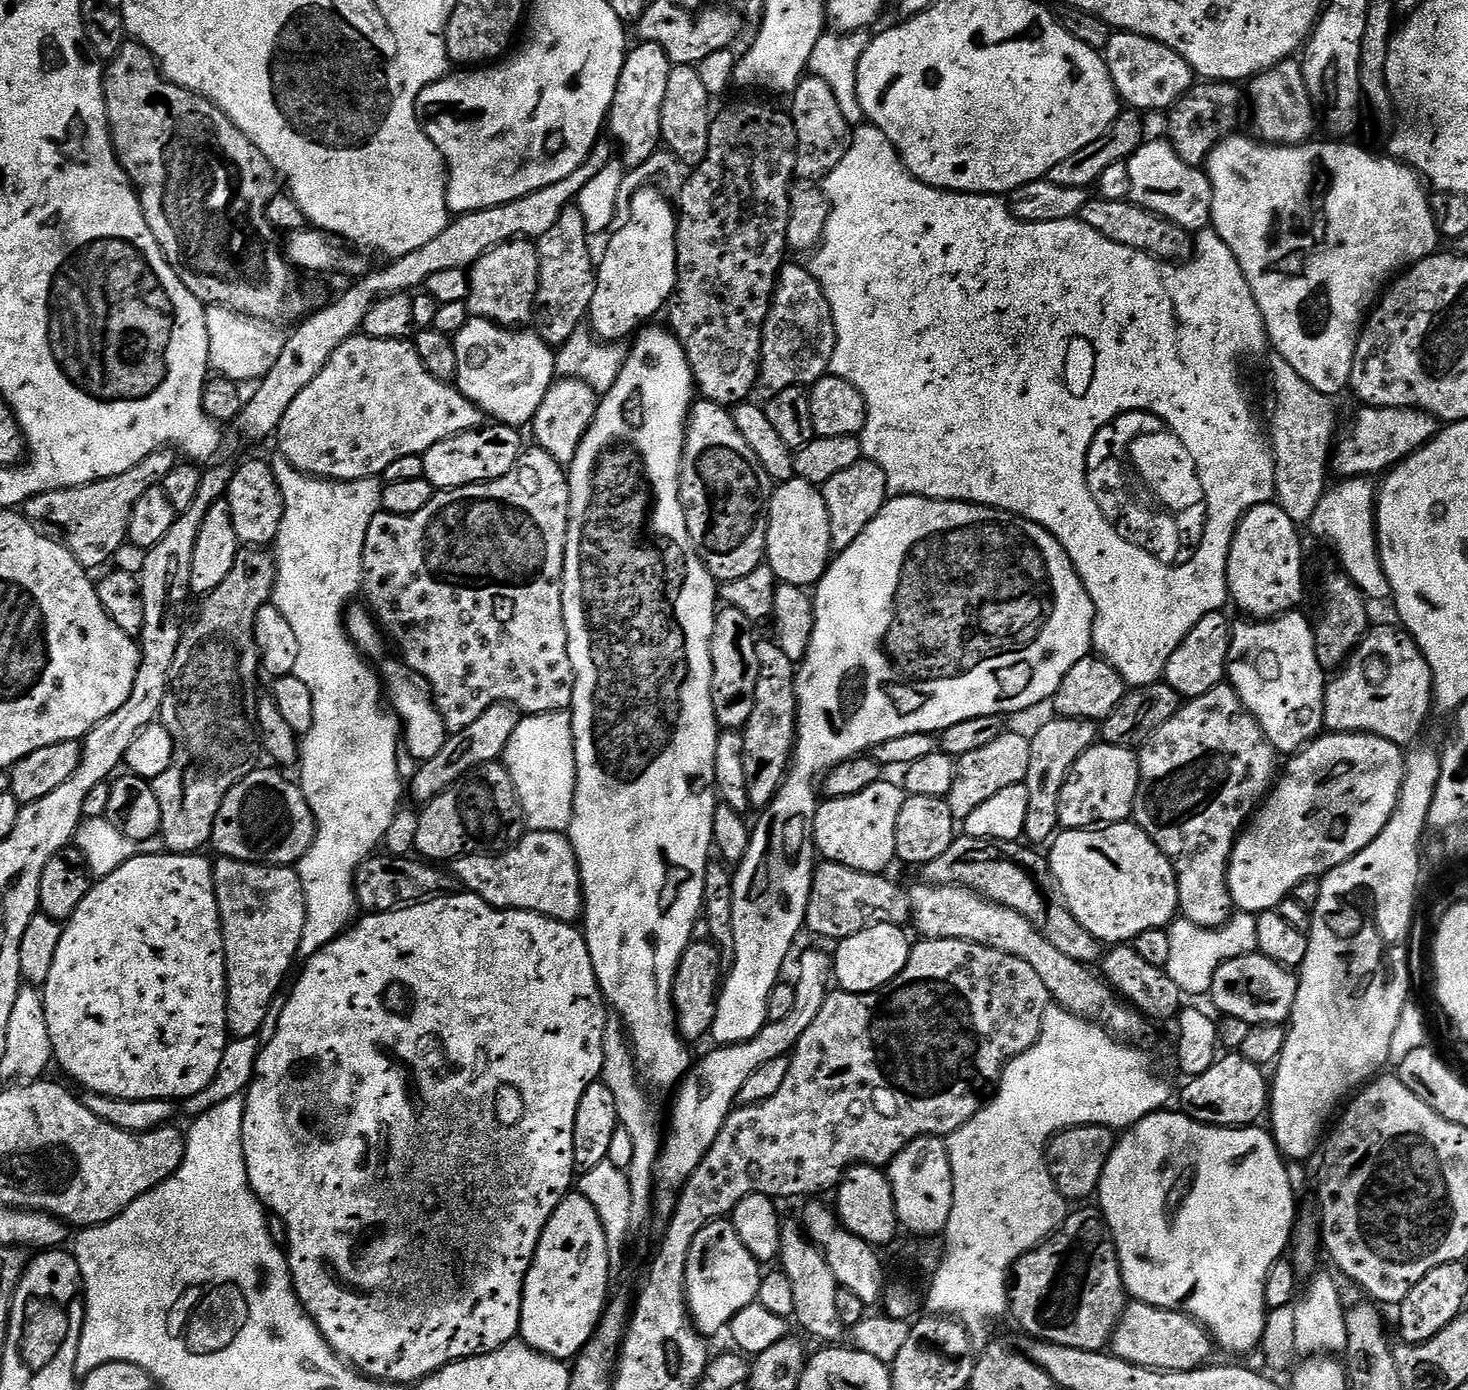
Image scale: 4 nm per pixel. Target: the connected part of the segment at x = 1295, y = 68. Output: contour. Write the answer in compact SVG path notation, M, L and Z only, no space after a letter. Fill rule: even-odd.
M1289 58L1280 64L1253 76L1246 88L1246 96L1252 99L1252 120L1256 123L1255 135L1263 143L1277 146L1306 144L1318 132L1318 113L1312 104L1304 81L1301 61ZM1249 87L1249 88L1248 88ZM1248 88L1248 92L1247 92Z

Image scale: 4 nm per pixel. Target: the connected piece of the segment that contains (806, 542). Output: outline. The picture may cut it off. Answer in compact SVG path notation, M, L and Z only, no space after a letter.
M795 478L777 483L775 488L766 505L766 562L774 570L779 583L807 589L819 584L828 568L832 552L830 518L825 508L824 494L817 485Z

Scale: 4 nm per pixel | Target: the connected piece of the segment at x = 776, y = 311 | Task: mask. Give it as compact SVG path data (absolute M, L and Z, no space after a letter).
M785 263L776 277L776 287L768 306L768 317L760 334L760 373L756 379L754 396L767 402L782 390L811 386L829 375L836 327L828 299L813 278L811 271L800 264Z

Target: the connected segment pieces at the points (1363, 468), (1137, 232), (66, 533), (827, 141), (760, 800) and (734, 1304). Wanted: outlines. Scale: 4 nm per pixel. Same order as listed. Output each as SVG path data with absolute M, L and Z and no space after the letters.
M1369 408L1359 409L1361 412L1352 420L1352 428L1339 433L1334 447L1331 449L1330 468L1337 472L1340 478L1375 477L1375 472L1383 473L1402 463L1407 456L1414 454L1422 446L1426 446L1436 436L1438 421L1429 412L1420 412L1417 408Z
M1090 198L1086 206L1082 206L1078 219L1086 226L1090 226L1090 230L1098 230L1098 234L1122 246L1130 246L1134 250L1145 252L1155 260L1183 262L1189 259L1194 251L1193 237L1184 228L1177 228L1175 224L1155 216L1153 212L1139 208L1137 204L1127 199L1106 201L1101 198Z
M160 448L154 454L146 454L138 466L130 466L126 474L114 478L96 480L80 488L59 488L38 494L22 505L22 514L44 536L63 544L84 569L103 569L103 564L107 560L109 563L128 539L128 522L134 502L138 502L146 490L160 485L162 478L166 478L178 463L178 456L172 452L175 451Z
M811 74L805 75L800 81L790 94L790 100L790 115L798 134L795 175L804 182L823 181L834 170L834 166L842 162L848 149L850 127L848 128L848 120L844 117L846 109L838 102L838 98L834 98L834 90L830 90L826 82Z
M775 639L756 640L758 654L758 676L752 699L752 709L748 721L744 724L742 735L742 771L746 774L746 794L748 806L752 810L764 810L771 804L790 767L792 749L796 745L796 669L797 665L776 645Z
M731 1219L715 1220L698 1230L694 1246L690 1246L690 1262L686 1262L688 1314L697 1332L711 1338L715 1332L725 1331L740 1311L756 1303L761 1275L761 1264L742 1246Z

